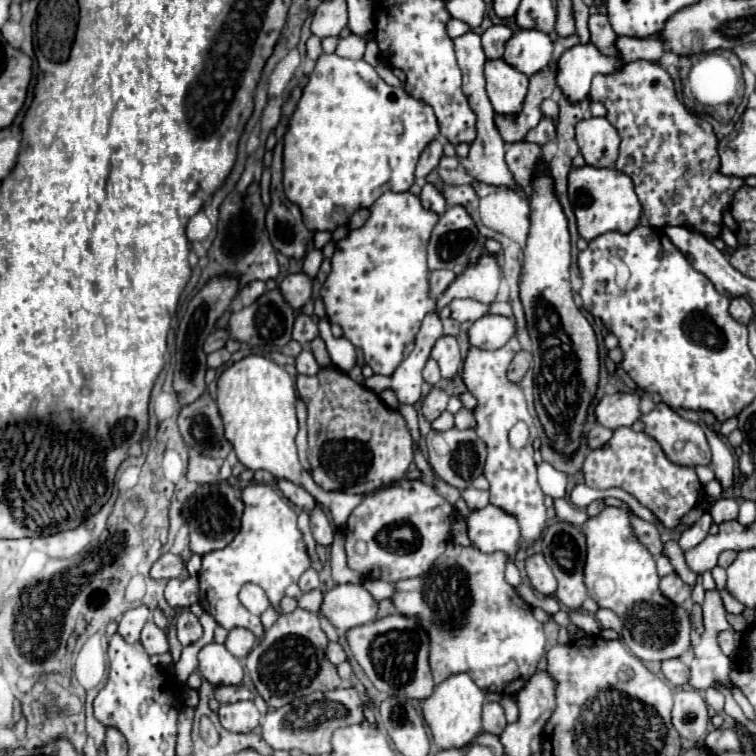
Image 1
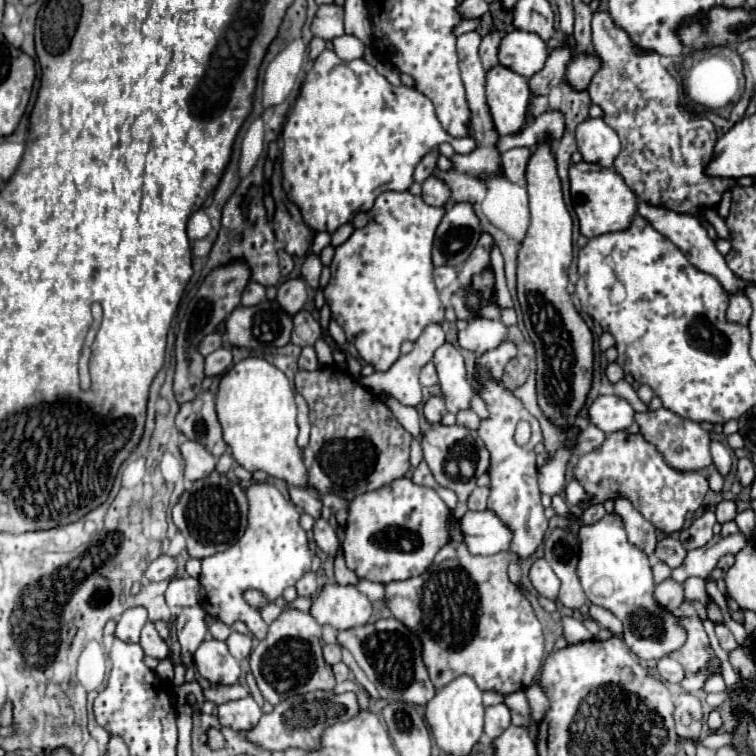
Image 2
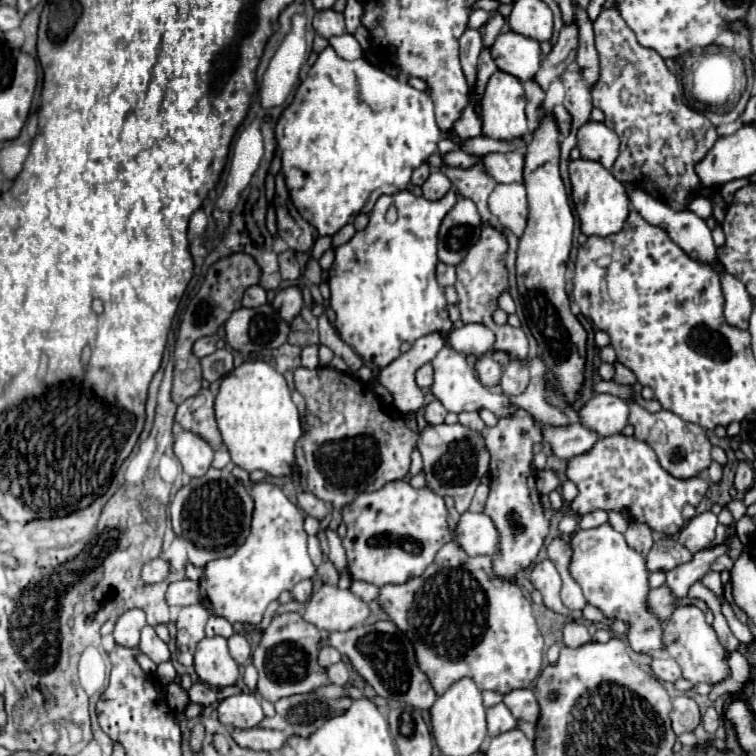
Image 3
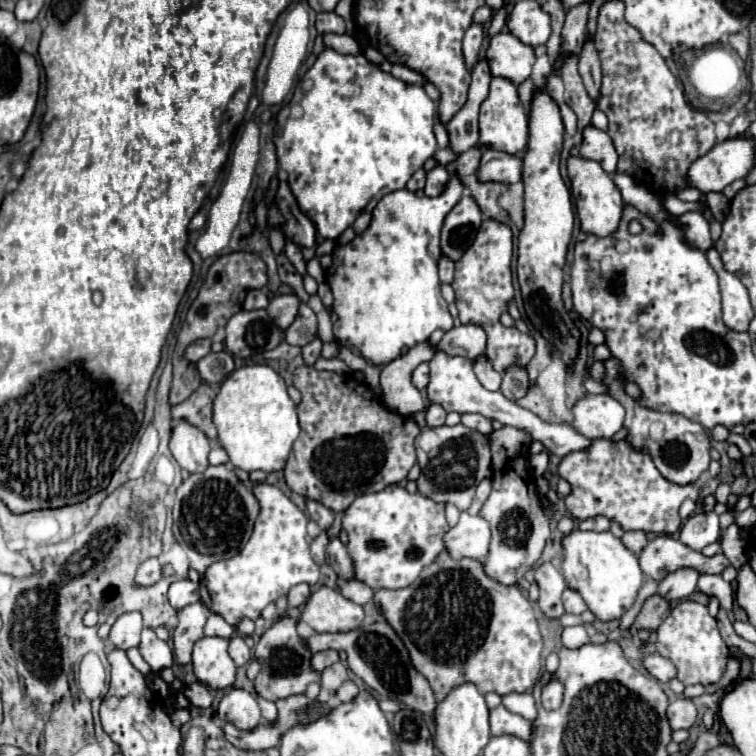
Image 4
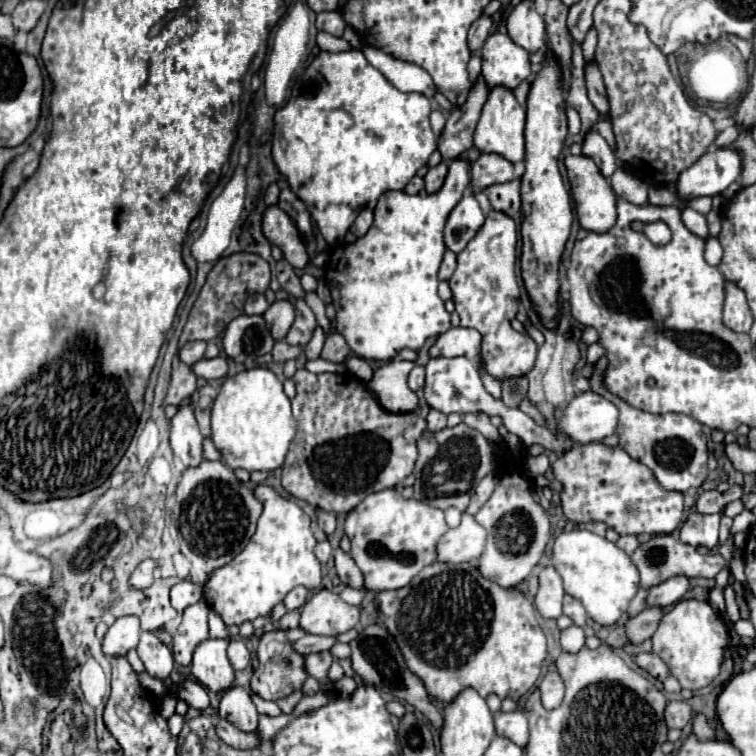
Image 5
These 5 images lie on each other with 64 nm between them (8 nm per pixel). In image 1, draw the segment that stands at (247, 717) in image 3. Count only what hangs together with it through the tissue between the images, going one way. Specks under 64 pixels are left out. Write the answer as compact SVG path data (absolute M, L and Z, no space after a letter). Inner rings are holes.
M244 700L244 702L234 702L234 704L222 704L218 710L220 722L226 730L230 732L252 732L260 726L260 712L254 706L254 702Z

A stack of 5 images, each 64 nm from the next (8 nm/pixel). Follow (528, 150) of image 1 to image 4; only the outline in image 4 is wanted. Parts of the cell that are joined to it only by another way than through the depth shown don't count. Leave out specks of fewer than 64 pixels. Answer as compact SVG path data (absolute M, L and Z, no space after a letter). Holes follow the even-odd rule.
M486 148L482 152L478 178L484 180L484 182L502 182L502 184L520 182L520 178L522 178L522 160L518 156L508 154L508 152Z

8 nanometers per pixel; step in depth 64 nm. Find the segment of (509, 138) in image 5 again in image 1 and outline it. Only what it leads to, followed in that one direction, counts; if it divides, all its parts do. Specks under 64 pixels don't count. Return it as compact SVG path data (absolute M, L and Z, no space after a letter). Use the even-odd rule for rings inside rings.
M502 58L484 64L486 92L498 114L518 114L528 90L528 76L512 68Z

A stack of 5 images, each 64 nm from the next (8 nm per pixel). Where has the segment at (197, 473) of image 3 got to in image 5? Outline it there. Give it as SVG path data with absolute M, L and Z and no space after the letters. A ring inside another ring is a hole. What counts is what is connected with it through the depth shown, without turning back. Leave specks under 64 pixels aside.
M190 398L178 406L178 414L172 418L172 432L170 432L170 446L174 456L186 466L198 466L202 462L202 442L204 436L198 430Z

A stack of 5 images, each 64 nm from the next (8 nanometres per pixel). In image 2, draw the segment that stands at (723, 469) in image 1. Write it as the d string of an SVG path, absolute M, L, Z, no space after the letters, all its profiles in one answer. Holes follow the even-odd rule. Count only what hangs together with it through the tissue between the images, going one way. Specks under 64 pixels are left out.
M712 440L710 442L710 452L712 452L712 464L714 468L726 478L728 472L730 472L730 466L732 466L732 456L728 452L728 448L724 444L720 444L718 440Z

